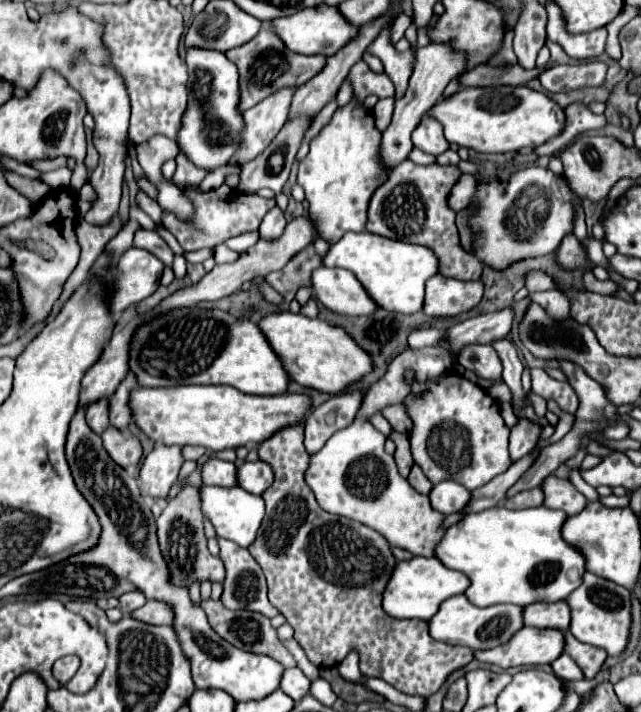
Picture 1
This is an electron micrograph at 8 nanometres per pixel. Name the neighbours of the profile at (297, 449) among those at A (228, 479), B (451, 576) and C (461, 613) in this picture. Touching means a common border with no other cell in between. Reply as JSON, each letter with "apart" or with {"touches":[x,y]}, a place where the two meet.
{"A":"apart","B":{"touches":[388,613]},"C":{"touches":[444,642]}}

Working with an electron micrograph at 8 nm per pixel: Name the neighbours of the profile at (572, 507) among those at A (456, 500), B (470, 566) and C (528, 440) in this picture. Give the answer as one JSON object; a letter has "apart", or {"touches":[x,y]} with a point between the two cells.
{"A":"apart","B":{"touches":[556,509]},"C":"apart"}

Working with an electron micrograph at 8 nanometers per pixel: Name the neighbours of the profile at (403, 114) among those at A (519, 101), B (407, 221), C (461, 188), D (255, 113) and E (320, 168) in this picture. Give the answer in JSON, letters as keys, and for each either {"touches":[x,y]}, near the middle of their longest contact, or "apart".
{"A":{"touches":[434,104]},"B":{"touches":[398,164]},"C":"apart","D":"apart","E":{"touches":[379,153]}}

